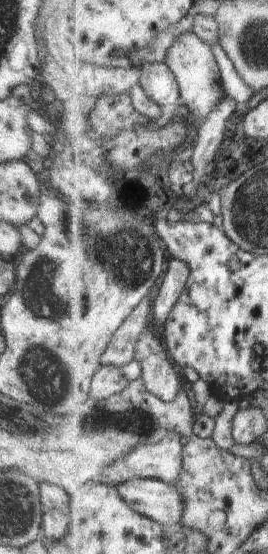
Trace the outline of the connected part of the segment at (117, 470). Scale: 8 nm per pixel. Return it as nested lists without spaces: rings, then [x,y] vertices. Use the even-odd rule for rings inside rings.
[[[173,434],[163,442],[140,446],[127,458],[109,466],[101,482],[117,486],[141,478],[179,482],[184,473],[186,447],[181,438],[180,434]]]

